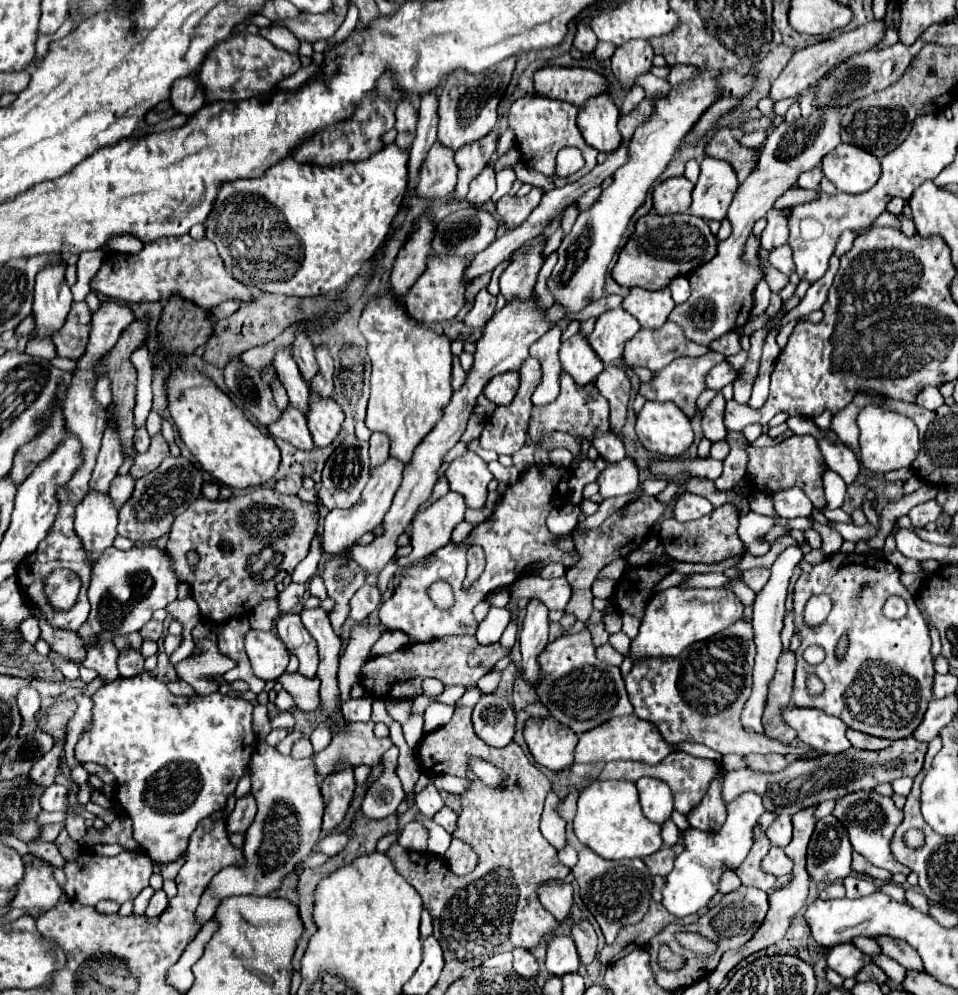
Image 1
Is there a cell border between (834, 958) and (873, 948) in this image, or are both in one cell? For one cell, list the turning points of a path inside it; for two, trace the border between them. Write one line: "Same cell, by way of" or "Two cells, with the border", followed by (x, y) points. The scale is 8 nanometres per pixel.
Two cells, with the border (852, 943), (859, 950), (861, 950), (861, 952), (864, 952), (864, 954), (866, 954), (867, 956), (873, 958)

